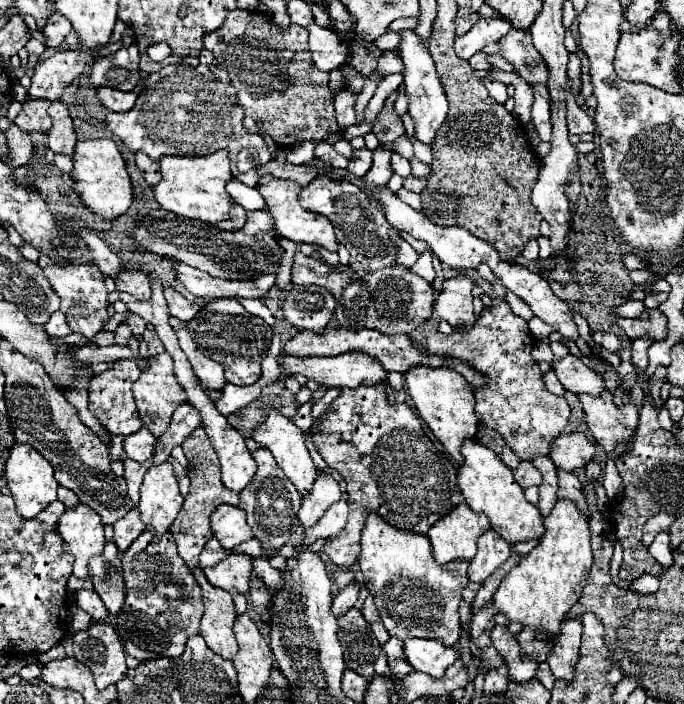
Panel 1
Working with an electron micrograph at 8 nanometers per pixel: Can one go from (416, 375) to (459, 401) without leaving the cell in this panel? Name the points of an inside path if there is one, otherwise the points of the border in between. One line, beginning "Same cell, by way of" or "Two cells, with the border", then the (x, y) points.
Same cell, by way of (435, 398)

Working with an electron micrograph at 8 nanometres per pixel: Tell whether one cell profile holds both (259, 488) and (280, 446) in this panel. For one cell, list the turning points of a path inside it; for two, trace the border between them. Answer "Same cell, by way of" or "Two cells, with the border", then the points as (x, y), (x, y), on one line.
Two cells, with the border (263, 447), (271, 451), (277, 464), (285, 473), (286, 479), (291, 480), (294, 487), (297, 487), (299, 494), (302, 495)

